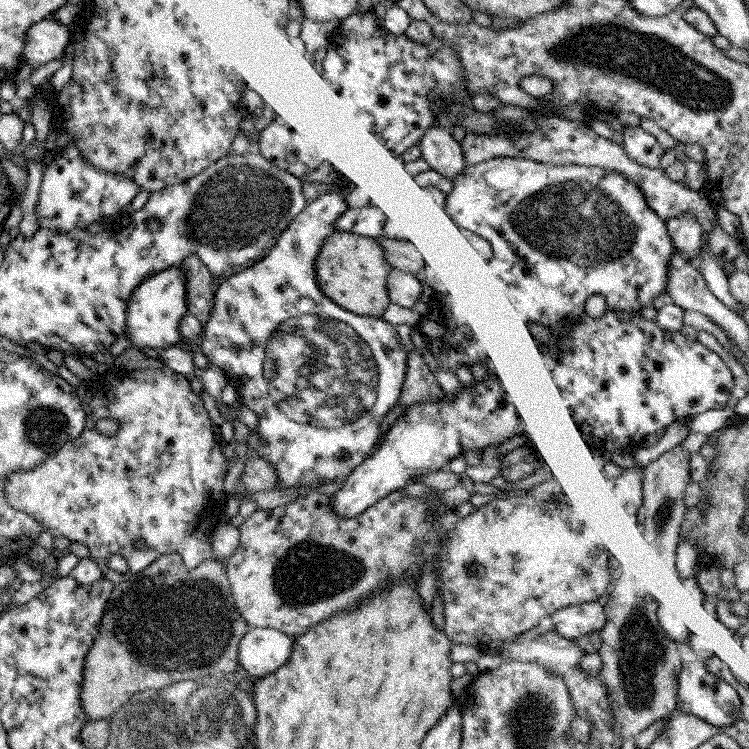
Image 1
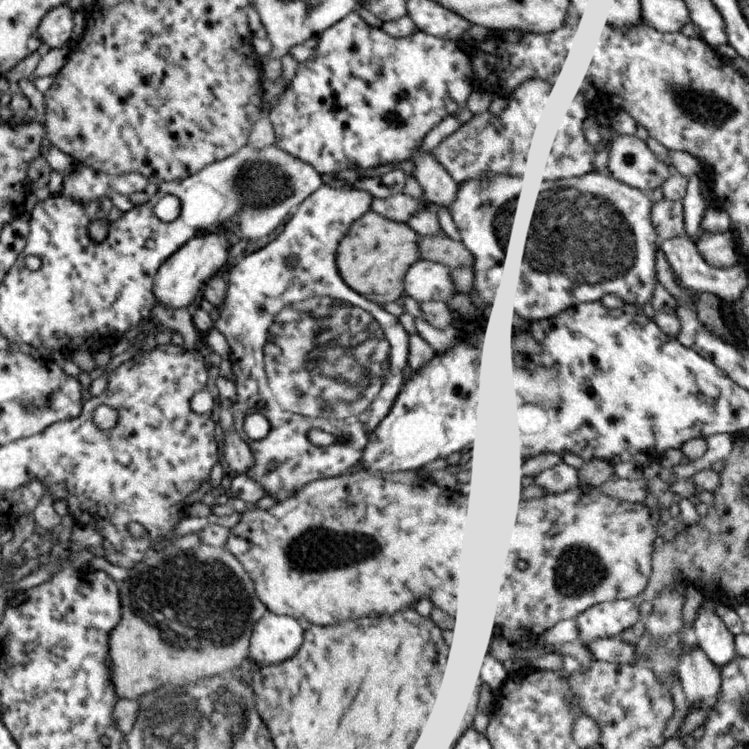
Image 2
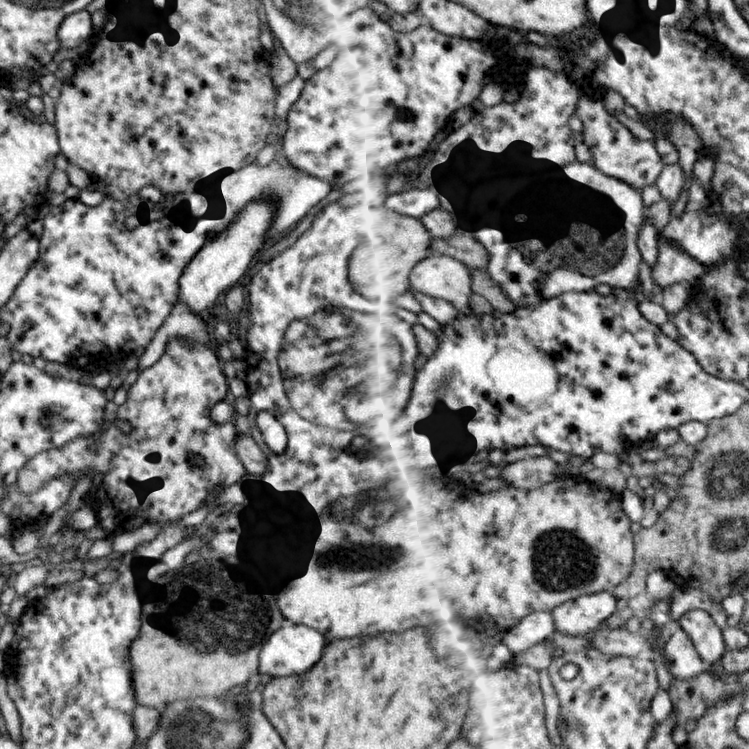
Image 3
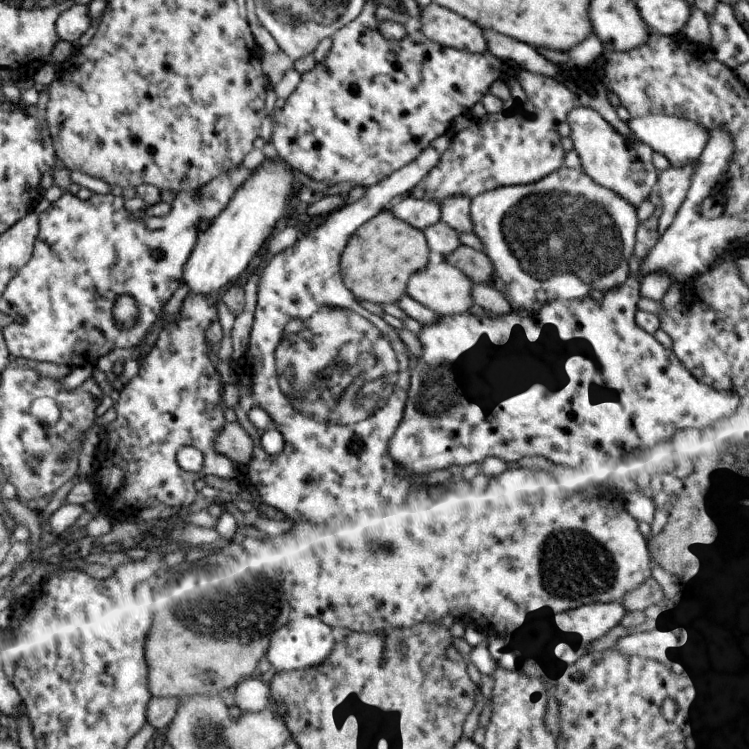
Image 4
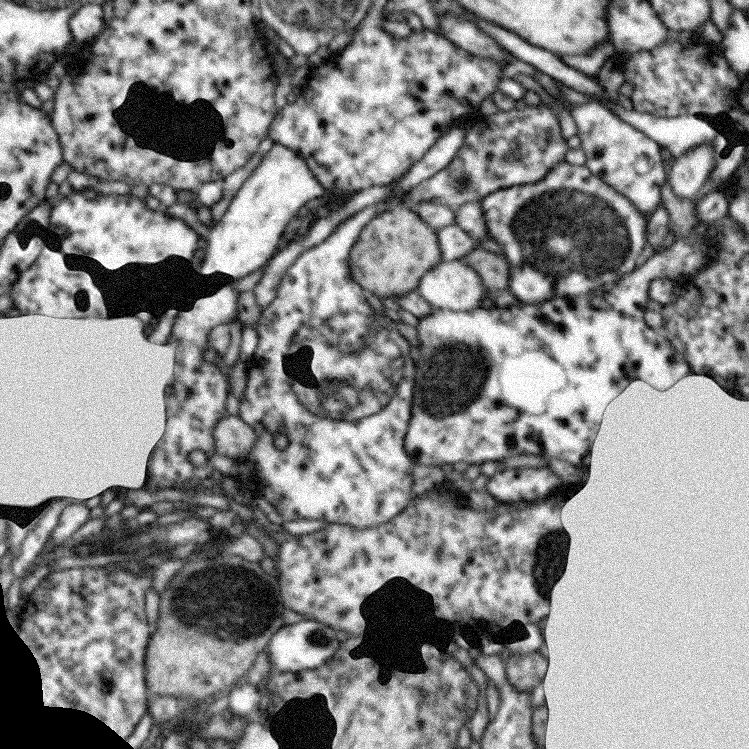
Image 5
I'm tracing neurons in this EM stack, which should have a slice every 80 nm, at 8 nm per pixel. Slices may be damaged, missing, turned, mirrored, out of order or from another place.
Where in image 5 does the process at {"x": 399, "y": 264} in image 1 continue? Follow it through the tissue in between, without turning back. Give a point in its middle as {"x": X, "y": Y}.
{"x": 494, "y": 271}

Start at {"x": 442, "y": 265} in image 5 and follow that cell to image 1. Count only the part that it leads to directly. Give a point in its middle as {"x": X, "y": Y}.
{"x": 403, "y": 289}

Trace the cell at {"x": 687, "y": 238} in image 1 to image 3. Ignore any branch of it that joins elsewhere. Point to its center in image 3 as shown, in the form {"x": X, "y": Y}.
{"x": 674, "y": 266}

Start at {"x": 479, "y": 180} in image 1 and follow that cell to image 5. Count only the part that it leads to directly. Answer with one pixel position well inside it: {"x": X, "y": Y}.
{"x": 572, "y": 235}

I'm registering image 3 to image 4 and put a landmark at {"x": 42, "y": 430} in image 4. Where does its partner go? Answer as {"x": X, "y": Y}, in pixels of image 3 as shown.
{"x": 50, "y": 434}

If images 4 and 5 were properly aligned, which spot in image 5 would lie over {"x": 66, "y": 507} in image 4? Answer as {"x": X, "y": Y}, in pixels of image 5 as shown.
{"x": 73, "y": 505}

